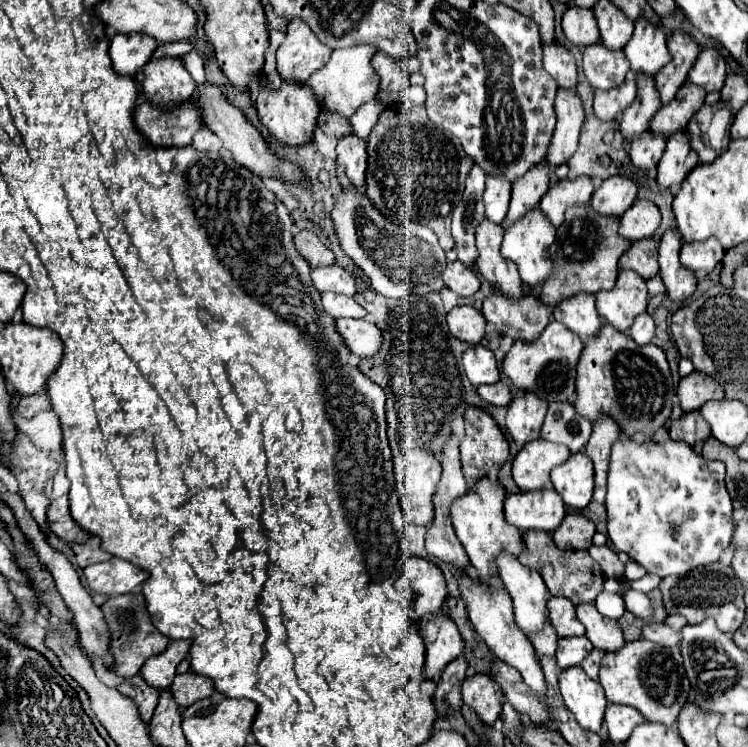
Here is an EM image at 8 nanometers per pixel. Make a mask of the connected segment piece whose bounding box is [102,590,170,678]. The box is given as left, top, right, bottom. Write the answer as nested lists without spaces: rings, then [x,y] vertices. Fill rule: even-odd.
[[[134,590],[134,592],[128,592],[128,594],[110,596],[102,604],[102,612],[104,612],[106,622],[110,624],[110,634],[112,634],[112,654],[116,658],[114,674],[118,674],[122,678],[132,678],[132,676],[138,674],[138,670],[142,668],[142,664],[150,656],[156,656],[156,654],[166,650],[170,640],[164,634],[160,634],[158,628],[152,624],[142,592]]]

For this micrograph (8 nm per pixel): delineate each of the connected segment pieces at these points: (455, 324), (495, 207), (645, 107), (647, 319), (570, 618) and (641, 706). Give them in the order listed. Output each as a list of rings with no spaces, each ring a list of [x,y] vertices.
[[[456,306],[448,312],[450,332],[468,344],[478,344],[486,332],[486,318],[474,306]]]
[[[488,176],[486,178],[484,204],[486,204],[488,220],[502,222],[506,218],[508,204],[510,204],[510,188],[512,188],[512,182],[504,176]]]
[[[638,72],[634,76],[638,84],[638,94],[636,94],[636,100],[628,106],[628,110],[624,110],[624,116],[620,120],[620,130],[626,140],[632,140],[640,132],[648,130],[652,116],[662,106],[654,78],[644,72],[642,74]]]
[[[648,312],[638,314],[632,328],[630,328],[630,336],[638,342],[638,344],[648,344],[654,338],[654,320]]]
[[[552,596],[548,600],[548,616],[552,626],[556,628],[556,634],[560,638],[568,638],[568,636],[584,636],[584,626],[582,622],[576,618],[576,610],[574,604],[568,598],[556,598]]]
[[[644,638],[626,642],[624,648],[616,652],[606,652],[600,660],[598,682],[606,692],[610,704],[628,704],[640,710],[640,714],[650,722],[660,722],[672,726],[690,696],[690,682],[682,664],[682,654],[678,648],[666,648]]]

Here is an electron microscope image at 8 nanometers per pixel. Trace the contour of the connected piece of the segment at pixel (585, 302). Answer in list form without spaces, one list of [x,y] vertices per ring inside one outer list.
[[[580,292],[574,294],[572,298],[564,298],[564,302],[560,300],[554,306],[554,320],[562,322],[568,330],[582,336],[584,340],[588,336],[596,336],[602,326],[602,320],[596,312],[594,296],[588,292]]]

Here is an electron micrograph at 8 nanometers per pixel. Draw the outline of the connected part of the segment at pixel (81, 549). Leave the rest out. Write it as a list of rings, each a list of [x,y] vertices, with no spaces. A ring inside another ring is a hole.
[[[92,536],[88,542],[72,544],[72,550],[76,554],[76,562],[80,568],[86,568],[88,564],[96,564],[96,562],[104,562],[104,560],[112,558],[112,554],[108,554],[106,550],[100,548],[100,538],[96,538],[96,536]]]

